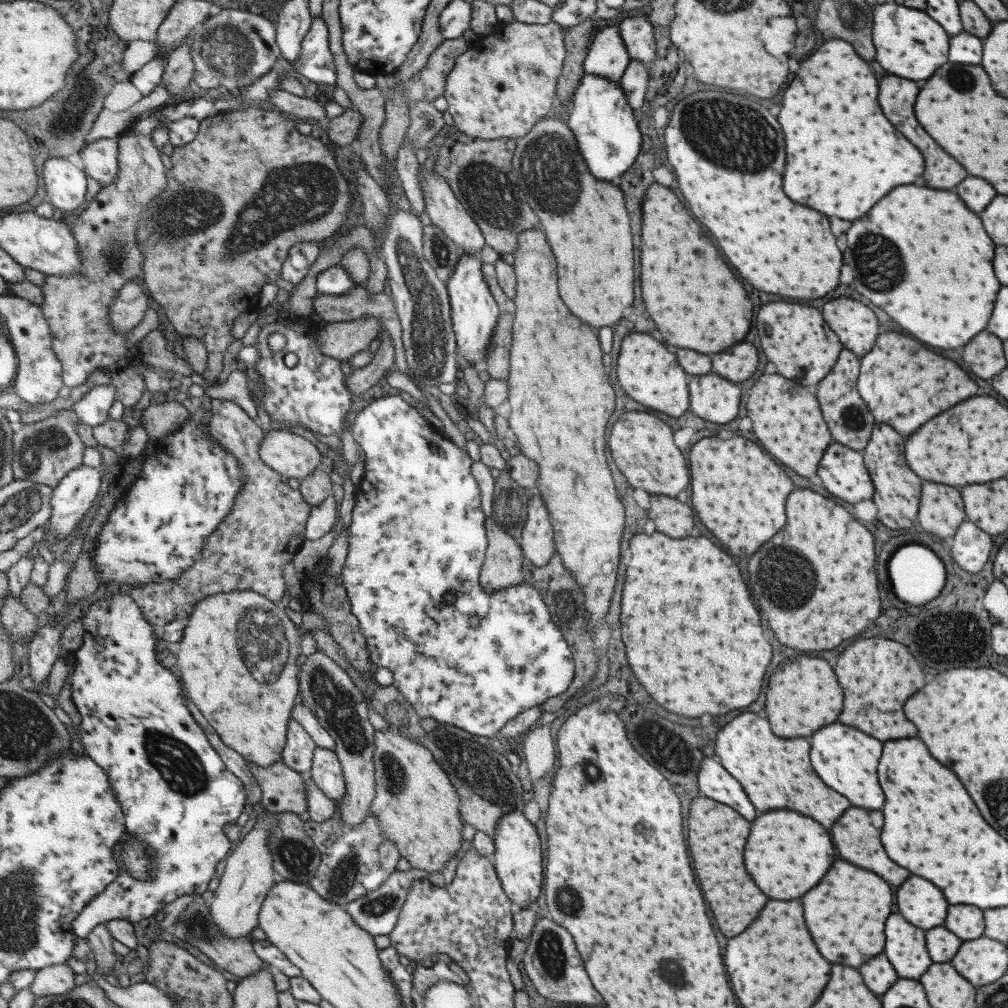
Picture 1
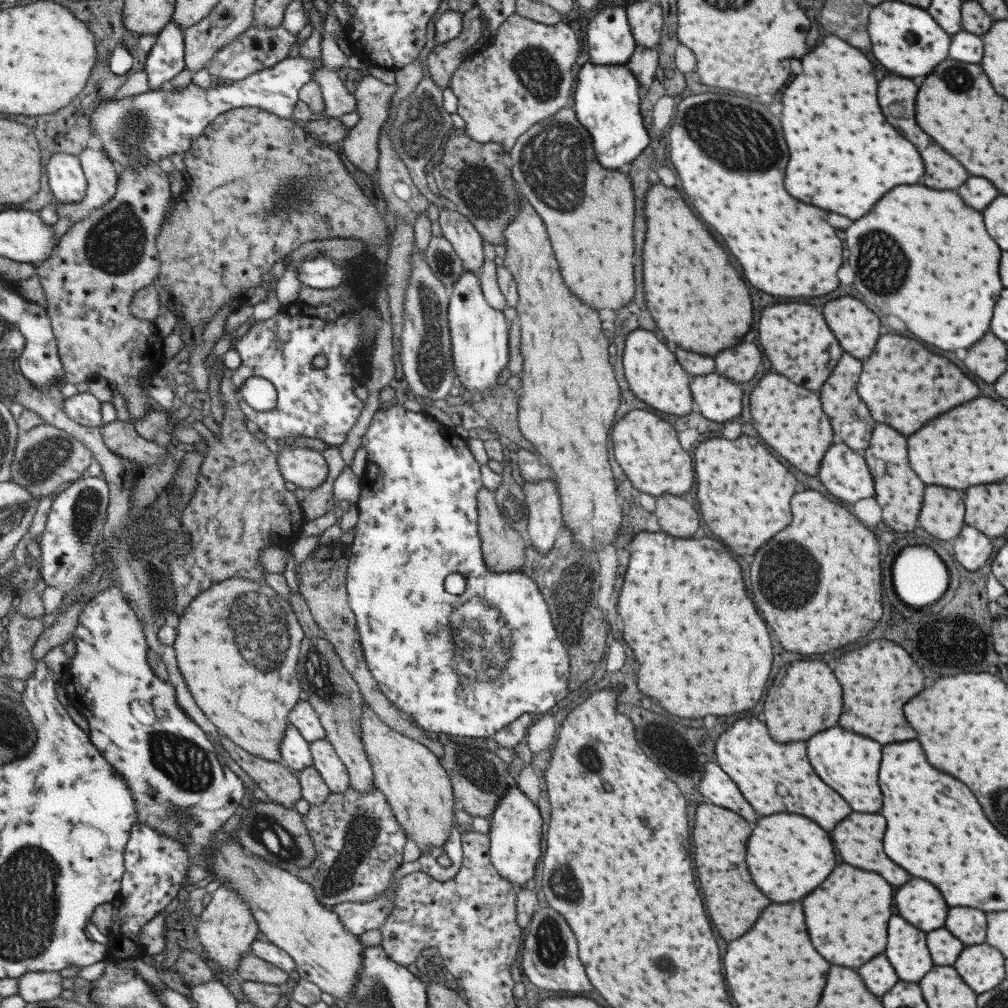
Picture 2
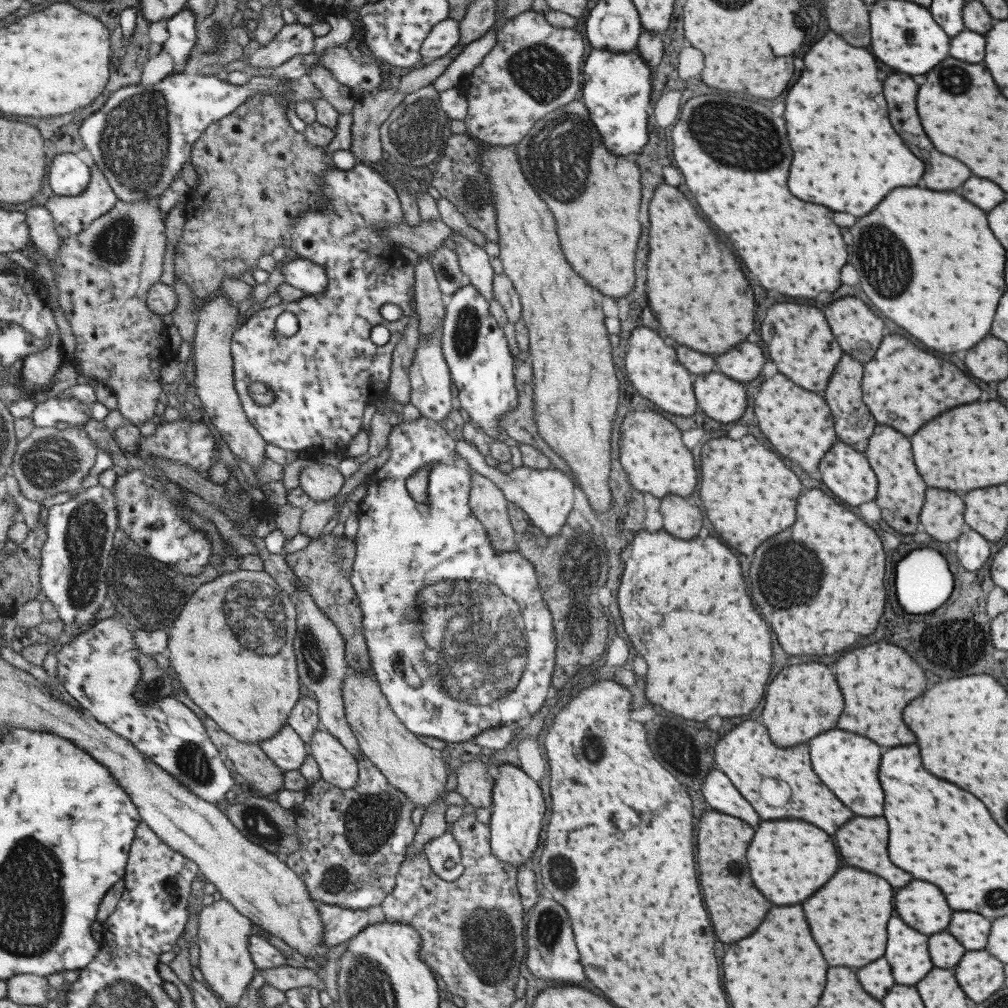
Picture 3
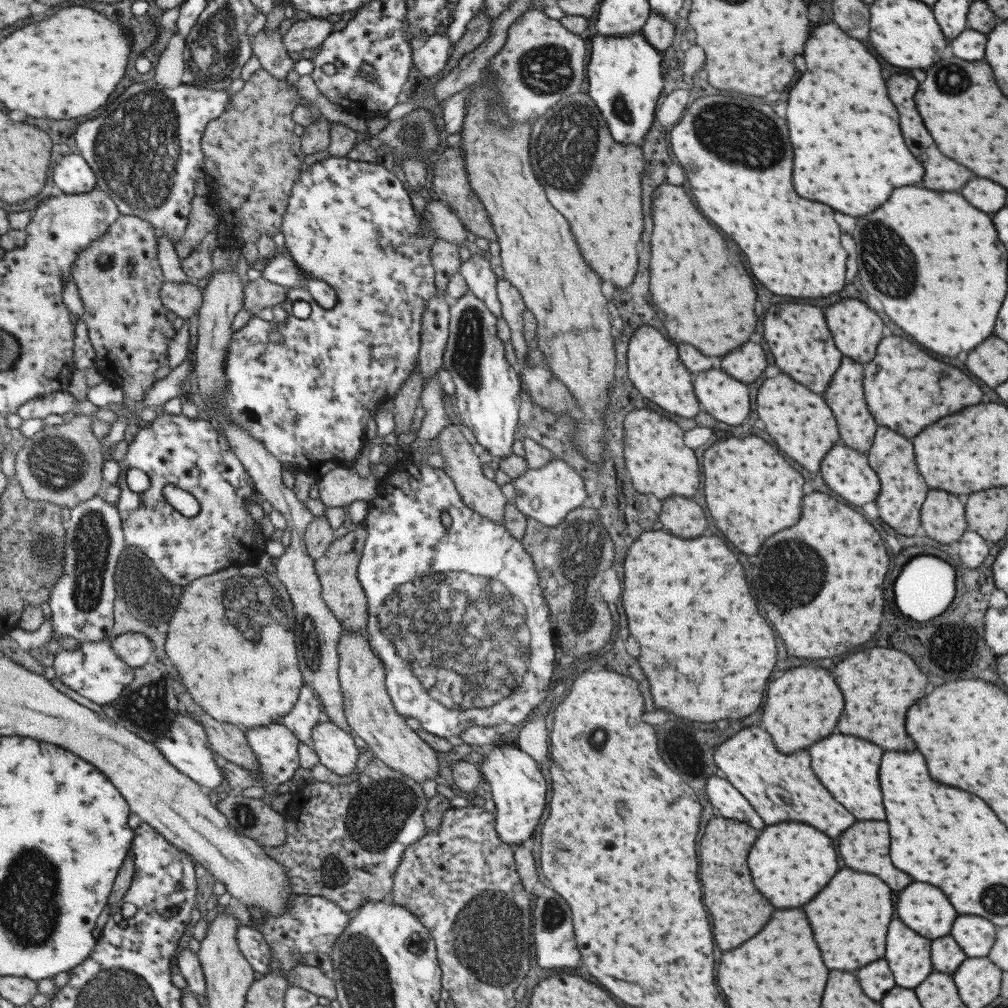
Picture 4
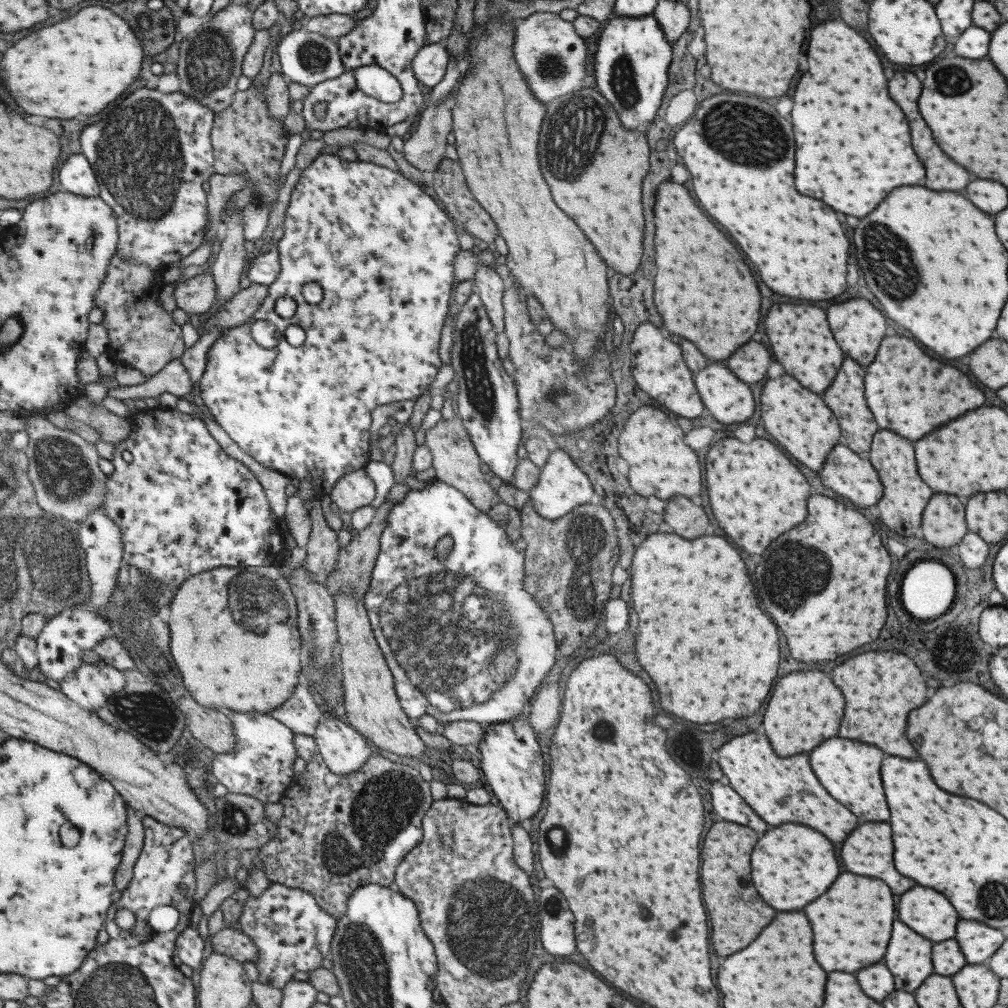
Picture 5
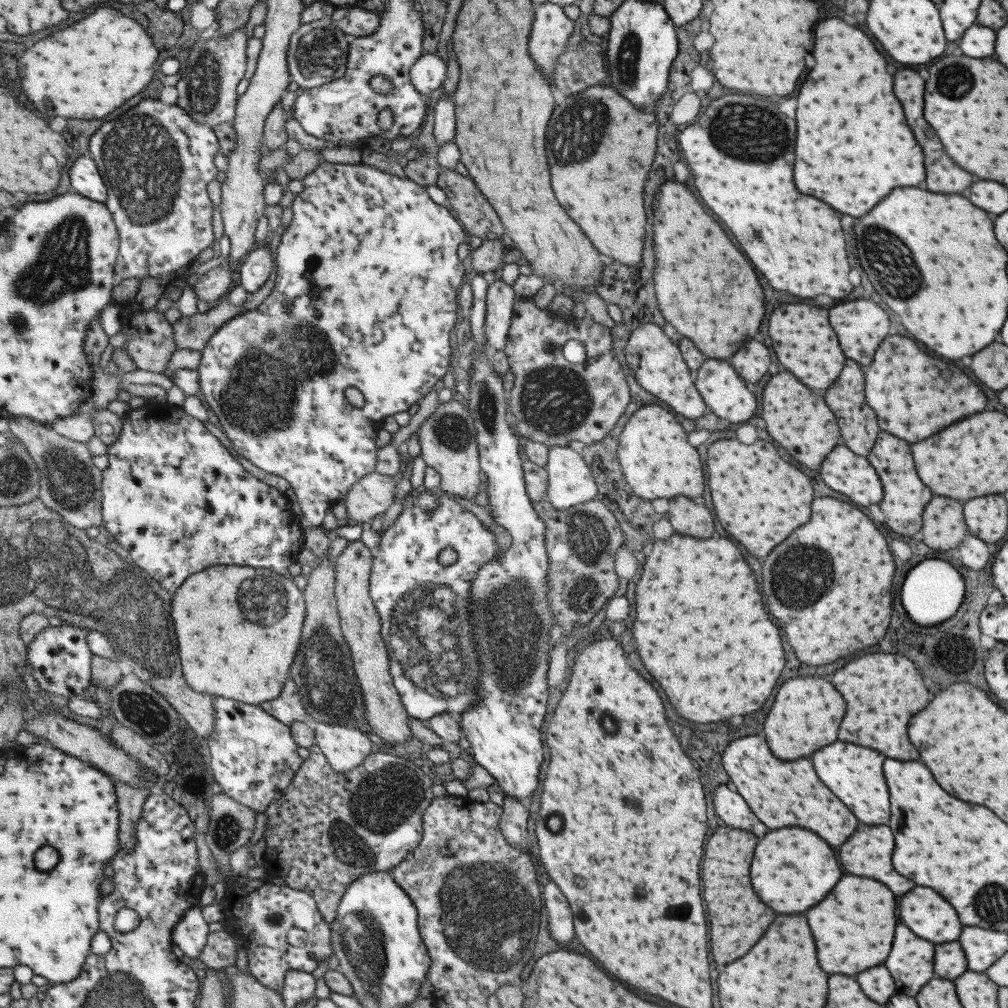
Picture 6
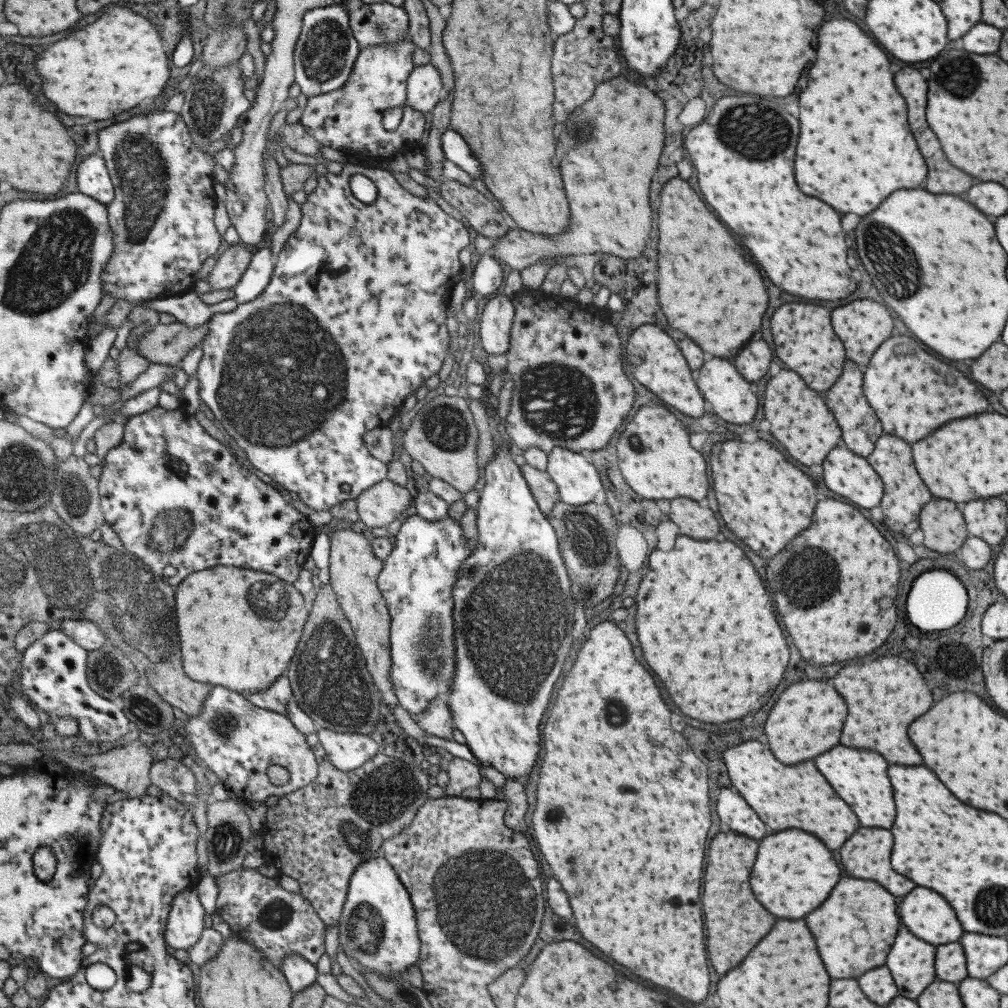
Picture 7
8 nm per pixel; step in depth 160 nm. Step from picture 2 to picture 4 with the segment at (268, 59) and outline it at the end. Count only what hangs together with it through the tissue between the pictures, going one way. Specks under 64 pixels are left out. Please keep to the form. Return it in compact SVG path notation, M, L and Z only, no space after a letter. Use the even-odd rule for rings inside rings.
M311 16L310 19L295 22L289 28L284 35L284 44L290 54L298 55L305 48L321 47L333 33L333 22Z

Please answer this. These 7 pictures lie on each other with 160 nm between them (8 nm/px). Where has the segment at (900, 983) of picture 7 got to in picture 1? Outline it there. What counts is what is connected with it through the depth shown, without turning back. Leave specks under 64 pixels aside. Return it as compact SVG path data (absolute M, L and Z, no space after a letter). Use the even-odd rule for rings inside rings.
M889 914L885 920L883 954L899 978L917 980L931 964L923 944L923 932L905 922L899 914Z

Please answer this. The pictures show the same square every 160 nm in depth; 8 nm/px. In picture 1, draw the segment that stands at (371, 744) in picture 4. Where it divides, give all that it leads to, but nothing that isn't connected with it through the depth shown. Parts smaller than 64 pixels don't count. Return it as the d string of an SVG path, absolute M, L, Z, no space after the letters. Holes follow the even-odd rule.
M388 728L385 732L381 730L376 730L376 752L375 752L375 762L376 762L376 797L373 799L372 807L370 808L371 813L373 813L379 820L385 836L397 844L399 852L401 852L401 858L408 860L409 864L413 868L423 869L427 871L429 876L435 875L435 872L445 869L445 866L449 864L449 860L456 856L461 848L461 842L463 842L463 820L461 820L462 812L459 812L461 808L462 800L459 798L460 793L457 792L456 785L452 783L452 777L449 776L448 772L440 765L436 760L434 754L427 748L423 743L416 741L412 737L406 737L404 733L401 733L398 729Z

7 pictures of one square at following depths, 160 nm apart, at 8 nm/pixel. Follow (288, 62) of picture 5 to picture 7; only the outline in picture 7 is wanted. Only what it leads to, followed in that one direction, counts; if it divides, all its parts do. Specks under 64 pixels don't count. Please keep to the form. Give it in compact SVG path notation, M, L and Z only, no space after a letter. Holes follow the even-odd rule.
M345 2L331 7L317 8L304 16L302 33L294 54L296 83L311 98L344 87L354 72L354 64L363 47L353 34Z

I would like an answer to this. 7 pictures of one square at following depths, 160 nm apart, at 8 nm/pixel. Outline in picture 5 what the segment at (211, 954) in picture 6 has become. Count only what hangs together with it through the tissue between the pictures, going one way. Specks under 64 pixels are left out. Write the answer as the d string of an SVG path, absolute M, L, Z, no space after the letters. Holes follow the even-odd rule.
M227 926L211 936L208 941L215 952L226 954L241 963L248 961L257 964L257 956L259 956L257 945L243 930L236 931Z

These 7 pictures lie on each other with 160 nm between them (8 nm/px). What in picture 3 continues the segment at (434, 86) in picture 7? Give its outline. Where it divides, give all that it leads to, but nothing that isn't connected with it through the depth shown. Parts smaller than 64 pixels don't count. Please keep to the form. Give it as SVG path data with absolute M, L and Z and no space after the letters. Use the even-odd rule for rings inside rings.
M448 18L437 24L425 39L421 54L425 63L436 62L437 59L448 55L462 39L460 21Z

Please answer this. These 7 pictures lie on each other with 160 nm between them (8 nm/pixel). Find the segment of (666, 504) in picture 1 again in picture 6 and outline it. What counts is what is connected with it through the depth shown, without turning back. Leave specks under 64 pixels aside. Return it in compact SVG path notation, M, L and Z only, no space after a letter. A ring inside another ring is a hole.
M677 496L669 500L667 520L671 522L677 534L695 536L695 538L709 538L713 532L711 512L705 506L699 506L685 496Z

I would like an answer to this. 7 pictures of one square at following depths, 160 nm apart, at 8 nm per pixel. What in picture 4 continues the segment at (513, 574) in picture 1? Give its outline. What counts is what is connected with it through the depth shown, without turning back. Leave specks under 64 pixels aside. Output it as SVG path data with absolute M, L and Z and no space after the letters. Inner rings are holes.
M453 424L440 432L438 443L440 444L439 453L444 457L444 464L441 470L445 471L455 481L461 496L464 497L465 504L475 510L475 512L489 518L489 520L503 524L503 506L506 506L507 499L499 492L499 486L493 482L493 479L485 476L483 464L478 454L479 449L469 444L467 438L463 436L463 432L459 430L457 425Z

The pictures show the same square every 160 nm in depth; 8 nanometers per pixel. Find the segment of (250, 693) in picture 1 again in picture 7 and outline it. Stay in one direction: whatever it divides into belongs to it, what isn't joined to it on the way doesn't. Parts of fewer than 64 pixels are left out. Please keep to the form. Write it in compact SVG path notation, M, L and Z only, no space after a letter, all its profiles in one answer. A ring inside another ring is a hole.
M220 565L193 573L177 586L177 626L181 630L184 669L193 680L221 684L245 694L267 690L285 674L311 613L311 606L294 583L268 572Z

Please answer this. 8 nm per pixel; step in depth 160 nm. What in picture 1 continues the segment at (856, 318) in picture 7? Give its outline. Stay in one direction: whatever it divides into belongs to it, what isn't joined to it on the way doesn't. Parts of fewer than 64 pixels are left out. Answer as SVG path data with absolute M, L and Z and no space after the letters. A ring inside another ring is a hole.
M837 298L823 304L823 320L841 340L841 346L855 356L869 352L879 334L873 312L851 298Z

